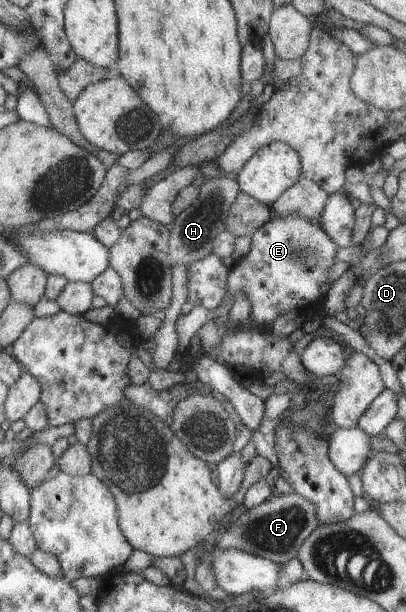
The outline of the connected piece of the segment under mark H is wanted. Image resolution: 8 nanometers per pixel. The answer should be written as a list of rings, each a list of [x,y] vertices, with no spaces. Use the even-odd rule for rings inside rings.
[[[225,175],[211,178],[199,187],[201,193],[197,196],[197,200],[189,208],[185,208],[169,226],[169,254],[167,256],[173,265],[199,262],[213,253],[215,238],[217,234],[226,230],[225,219],[229,216],[231,206],[241,191],[238,181],[231,180]]]

